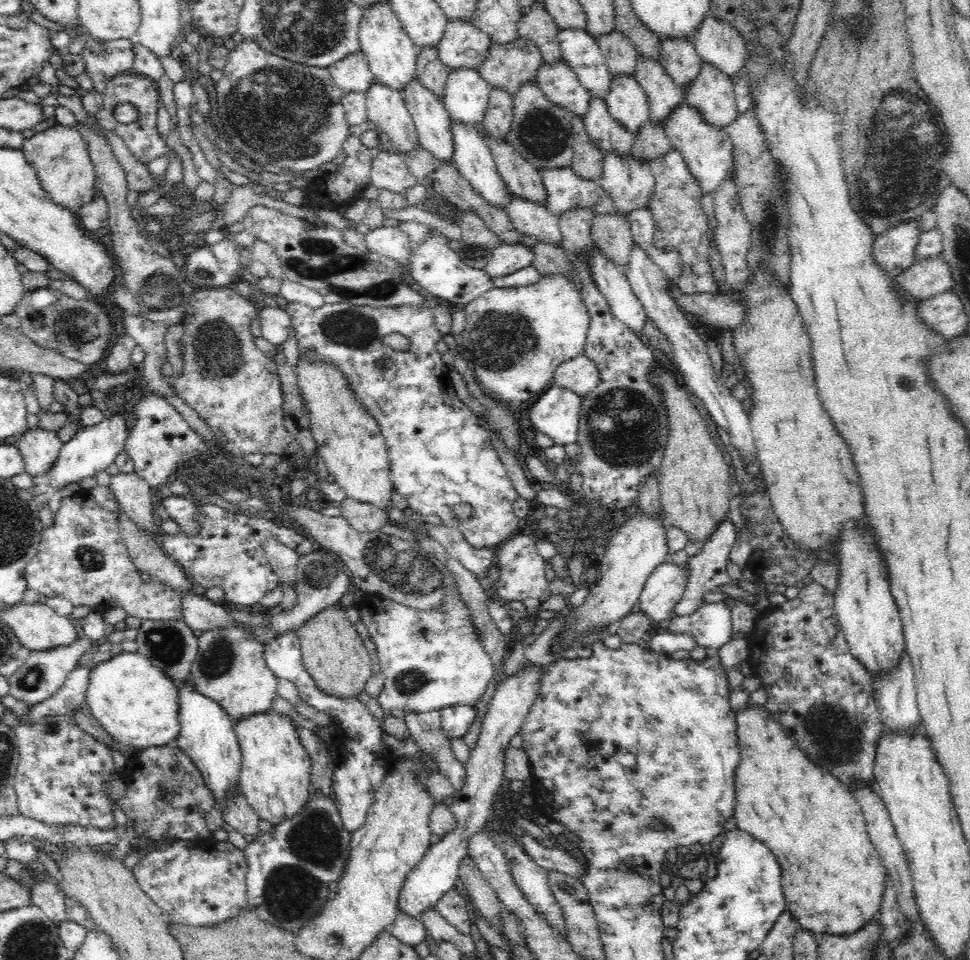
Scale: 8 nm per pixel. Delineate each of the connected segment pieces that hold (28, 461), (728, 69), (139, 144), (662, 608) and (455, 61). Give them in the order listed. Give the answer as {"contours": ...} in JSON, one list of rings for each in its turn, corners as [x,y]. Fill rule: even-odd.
{"contours":[[[[32,427],[25,431],[15,445],[22,455],[25,472],[36,476],[47,473],[53,467],[63,442],[56,435],[56,431]]],[[[704,14],[702,24],[691,39],[703,62],[719,68],[729,77],[738,74],[748,62],[748,50],[742,35],[727,20]]],[[[131,71],[120,73],[107,80],[106,89],[103,92],[102,108],[100,108],[98,114],[95,114],[99,126],[120,136],[128,150],[132,152],[132,155],[144,165],[148,165],[152,160],[160,158],[160,156],[167,156],[169,162],[172,158],[173,152],[167,146],[166,139],[162,139],[160,132],[158,132],[158,98],[159,91],[154,80]],[[116,104],[131,104],[136,108],[138,111],[137,119],[132,125],[120,125],[113,120],[112,108]]],[[[684,559],[679,564],[667,560],[652,571],[638,599],[640,611],[650,621],[662,622],[671,616],[685,591],[688,571]]],[[[448,20],[436,50],[449,70],[479,70],[492,42],[487,34],[480,32],[471,22]]]]}

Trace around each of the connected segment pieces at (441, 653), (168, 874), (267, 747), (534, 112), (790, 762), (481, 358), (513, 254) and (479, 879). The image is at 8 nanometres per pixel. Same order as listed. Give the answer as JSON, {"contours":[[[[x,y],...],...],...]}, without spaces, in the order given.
{"contours":[[[[454,587],[447,590],[442,606],[434,610],[413,610],[376,593],[365,594],[355,602],[359,620],[366,625],[369,638],[378,651],[384,689],[377,702],[385,714],[405,721],[408,714],[424,714],[452,705],[475,706],[484,695],[493,678],[494,666],[482,647],[481,636],[473,628],[470,610]]],[[[202,838],[165,842],[139,855],[133,867],[140,889],[158,905],[172,923],[212,926],[237,917],[248,906],[244,851],[229,841]]],[[[252,714],[235,723],[242,763],[238,781],[247,803],[262,820],[280,824],[298,814],[312,792],[311,759],[300,743],[294,721],[285,714]]],[[[535,80],[520,86],[513,104],[513,121],[507,132],[507,142],[536,169],[570,167],[574,143],[571,112],[552,104]]],[[[745,706],[735,713],[736,738],[741,760],[736,766],[733,819],[738,829],[764,842],[782,864],[782,890],[798,925],[815,934],[845,936],[866,926],[878,916],[887,870],[871,843],[862,807],[852,791],[826,770],[808,760],[804,751],[792,743],[764,706]]],[[[562,275],[542,277],[530,286],[493,287],[465,305],[465,324],[458,346],[463,357],[470,362],[480,388],[487,395],[517,405],[539,395],[552,385],[554,371],[560,364],[584,355],[584,345],[590,324],[587,306],[581,297],[578,278],[566,279]]],[[[501,242],[492,250],[492,256],[485,267],[485,272],[490,279],[505,278],[515,274],[522,268],[532,265],[534,253],[523,244]]],[[[466,856],[462,858],[459,866],[459,878],[463,881],[472,906],[478,909],[480,915],[486,918],[488,924],[494,926],[501,934],[501,910],[503,904],[497,898],[496,892],[489,886],[489,882],[483,877],[476,863]]]]}

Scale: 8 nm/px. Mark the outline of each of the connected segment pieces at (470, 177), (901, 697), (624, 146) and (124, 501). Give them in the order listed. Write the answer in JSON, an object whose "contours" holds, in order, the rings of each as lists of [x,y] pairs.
{"contours":[[[[452,120],[452,132],[454,136],[453,163],[460,175],[470,182],[472,189],[484,198],[492,207],[506,212],[509,204],[509,190],[500,177],[497,170],[496,162],[491,156],[491,150],[485,143],[485,138],[482,138],[478,132],[478,128],[466,125],[460,125]]],[[[905,648],[903,658],[896,666],[887,671],[886,675],[874,677],[874,698],[883,724],[883,730],[893,732],[893,734],[896,734],[896,732],[899,732],[899,734],[909,732],[909,734],[912,734],[914,726],[918,726],[918,722],[921,722],[919,708],[917,707],[914,676],[914,666],[912,666],[912,661]]],[[[590,98],[588,110],[582,119],[590,141],[605,156],[613,150],[620,155],[631,155],[634,135],[610,116],[604,98]]],[[[118,472],[111,476],[110,488],[127,517],[148,534],[161,531],[154,518],[153,488],[135,472]]]]}

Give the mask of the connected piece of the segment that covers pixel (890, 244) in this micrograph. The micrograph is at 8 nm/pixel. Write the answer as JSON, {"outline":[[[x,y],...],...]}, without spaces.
{"outline":[[[916,218],[884,230],[873,242],[872,259],[886,275],[892,279],[898,277],[914,263],[914,253],[921,234]]]}

